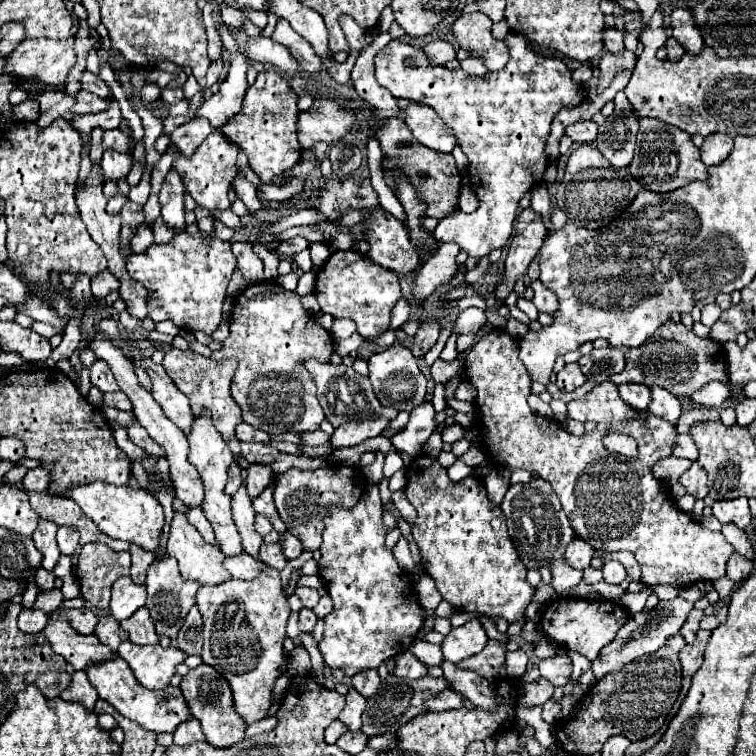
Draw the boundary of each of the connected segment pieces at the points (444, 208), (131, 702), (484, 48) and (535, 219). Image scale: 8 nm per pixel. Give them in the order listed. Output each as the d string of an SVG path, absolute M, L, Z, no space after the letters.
M400 117L384 119L384 123L376 121L376 137L382 147L382 173L384 173L384 181L388 187L392 187L392 175L388 171L398 169L412 183L412 187L416 189L420 199L424 199L428 217L434 217L434 219L448 217L458 209L460 173L458 173L452 153L432 151L432 149L416 143L416 139L412 137L412 133L408 131L406 123Z
M114 655L112 659L108 661L100 661L100 663L90 663L86 669L86 675L88 675L88 681L96 687L98 691L98 697L108 701L110 705L116 707L116 711L120 715L124 715L126 719L130 721L136 721L140 727L148 729L148 731L168 731L172 733L176 729L178 723L182 723L184 719L190 719L190 711L188 711L188 705L186 701L182 699L182 693L180 693L180 687L172 687L168 685L166 689L158 689L158 691L150 691L150 689L144 689L136 677L132 675L128 663L124 663L124 659L120 659L120 655Z
M480 11L458 17L452 23L452 33L460 49L466 49L470 57L484 59L488 71L500 71L510 59L506 43L492 37L490 17Z
M530 207L522 209L516 219L514 237L508 247L508 257L504 261L502 281L494 289L494 297L498 301L506 301L510 291L514 291L518 277L526 273L530 261L538 255L544 239L546 239L546 225L542 221L542 215Z

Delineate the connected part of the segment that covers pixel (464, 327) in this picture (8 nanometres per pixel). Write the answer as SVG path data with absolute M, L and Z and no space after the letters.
M470 307L464 313L458 315L458 319L454 321L454 329L452 333L456 335L464 335L464 333L478 333L478 329L486 323L486 313L484 309L478 307Z

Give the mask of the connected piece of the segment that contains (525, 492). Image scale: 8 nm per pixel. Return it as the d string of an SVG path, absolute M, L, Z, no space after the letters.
M532 479L528 483L510 485L500 507L506 515L510 539L520 555L520 561L526 565L526 569L550 567L556 559L560 559L564 555L568 543L572 543L572 539L576 539L576 535L570 527L570 521L568 521L566 513L562 511L558 497L550 489L550 485L542 479Z

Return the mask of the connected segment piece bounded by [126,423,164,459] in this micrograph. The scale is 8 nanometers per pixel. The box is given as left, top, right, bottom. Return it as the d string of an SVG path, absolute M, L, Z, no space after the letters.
M132 423L126 431L128 431L130 441L134 441L140 449L144 449L144 451L150 453L150 455L154 455L156 459L164 457L164 447L160 447L160 445L148 435L148 431L144 431L144 427L140 427L138 423Z

